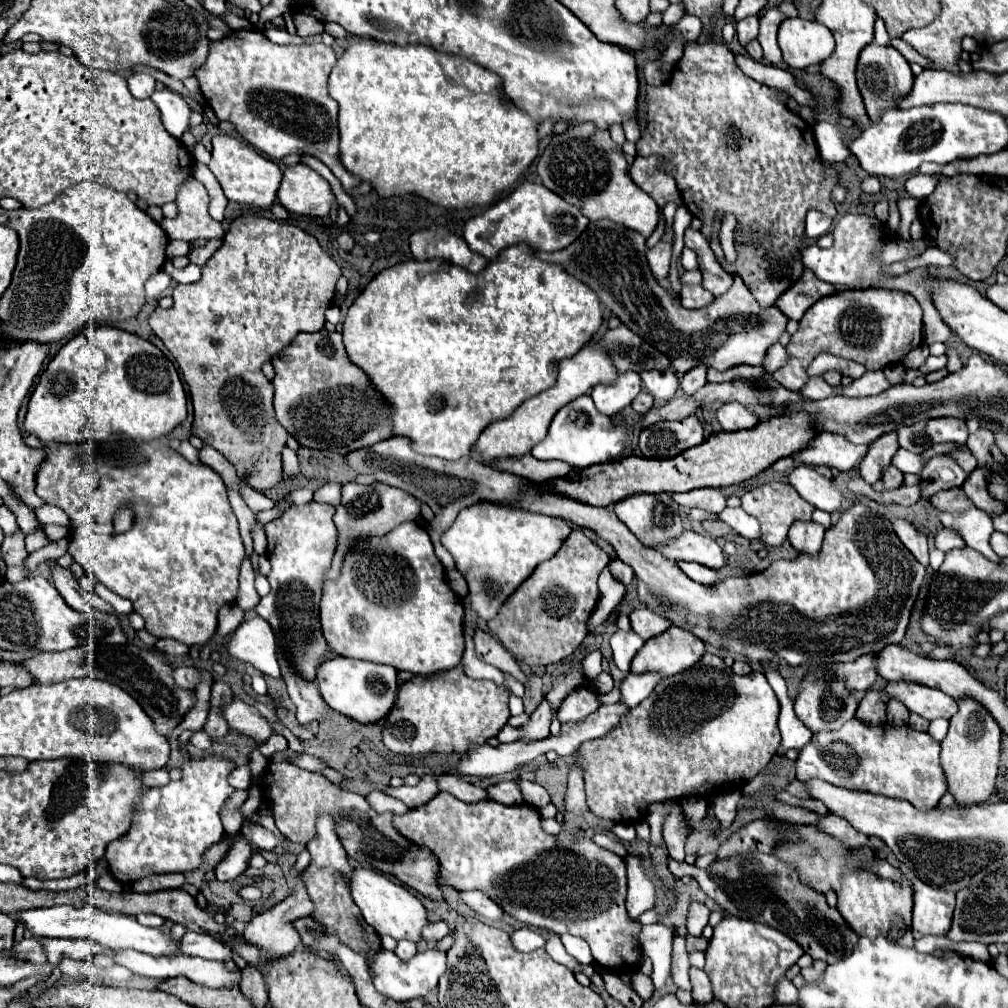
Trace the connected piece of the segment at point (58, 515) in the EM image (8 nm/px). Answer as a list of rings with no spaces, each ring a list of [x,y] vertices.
[[[44,504],[44,506],[35,509],[34,512],[36,520],[38,520],[40,524],[62,524],[62,526],[68,526],[66,514],[62,514],[62,510],[56,508],[56,506]]]

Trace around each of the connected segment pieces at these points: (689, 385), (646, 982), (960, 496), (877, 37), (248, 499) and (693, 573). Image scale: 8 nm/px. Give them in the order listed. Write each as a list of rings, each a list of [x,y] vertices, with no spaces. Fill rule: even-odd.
[[[696,366],[694,370],[686,372],[680,380],[680,388],[686,394],[694,394],[696,390],[700,390],[706,384],[706,366]]]
[[[636,972],[636,976],[634,976],[634,990],[646,1002],[652,996],[652,980],[650,980],[650,976],[644,976],[644,974]]]
[[[950,488],[950,490],[936,492],[934,496],[930,496],[930,502],[940,512],[964,512],[966,508],[974,506],[962,488]]]
[[[877,18],[874,25],[874,41],[879,45],[889,45],[890,36],[887,33],[884,21]]]
[[[240,484],[238,486],[240,496],[244,498],[244,502],[250,506],[252,512],[262,512],[262,510],[270,510],[274,506],[274,502],[270,498],[266,498],[262,492],[256,492],[254,488],[250,488],[248,484]]]
[[[678,562],[678,566],[688,578],[692,578],[694,582],[700,582],[704,586],[714,586],[716,582],[720,582],[718,572],[708,568],[708,566],[700,566],[700,564],[694,564],[694,562]]]

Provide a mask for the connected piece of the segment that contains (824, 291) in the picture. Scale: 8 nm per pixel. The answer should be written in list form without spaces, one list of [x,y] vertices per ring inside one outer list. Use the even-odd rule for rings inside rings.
[[[804,269],[802,276],[798,282],[794,282],[778,300],[776,300],[776,308],[786,316],[786,318],[792,318],[792,320],[800,320],[804,316],[804,312],[814,304],[818,302],[820,298],[824,296],[830,296],[834,294],[834,286],[824,282],[824,280],[818,280],[815,274]]]

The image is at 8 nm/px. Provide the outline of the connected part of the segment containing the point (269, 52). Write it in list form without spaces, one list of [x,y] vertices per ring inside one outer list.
[[[234,30],[226,38],[208,44],[208,58],[204,66],[196,70],[202,96],[214,110],[216,118],[234,124],[236,132],[270,158],[284,158],[288,154],[310,154],[322,160],[332,174],[342,182],[344,190],[352,190],[360,180],[346,172],[338,162],[338,104],[326,90],[326,80],[336,64],[336,54],[326,44],[274,44],[258,30]]]

